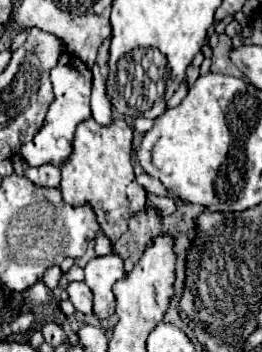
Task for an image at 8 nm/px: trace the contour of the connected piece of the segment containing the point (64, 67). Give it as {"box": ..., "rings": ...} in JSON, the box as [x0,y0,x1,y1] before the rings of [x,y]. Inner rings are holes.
{"box":[20,52,92,166],"rings":[[[64,52],[60,56],[58,64],[50,70],[50,78],[52,78],[56,98],[50,104],[44,126],[34,136],[34,140],[30,140],[28,144],[24,144],[20,148],[20,156],[28,166],[42,166],[42,164],[60,166],[68,158],[68,154],[72,152],[72,138],[74,138],[76,126],[82,120],[90,118],[90,88],[92,88],[90,68],[82,60],[78,60],[76,56],[70,56],[68,52]]]}

